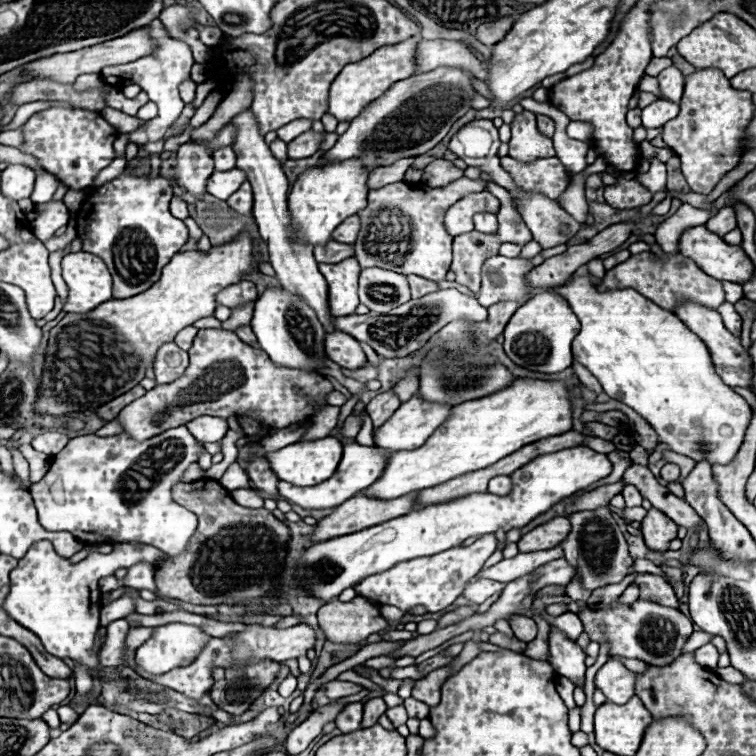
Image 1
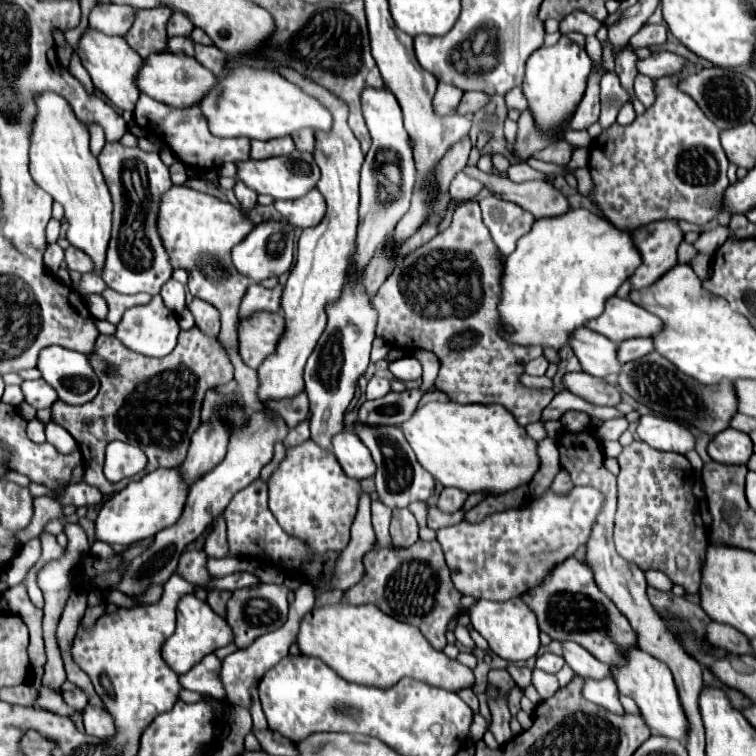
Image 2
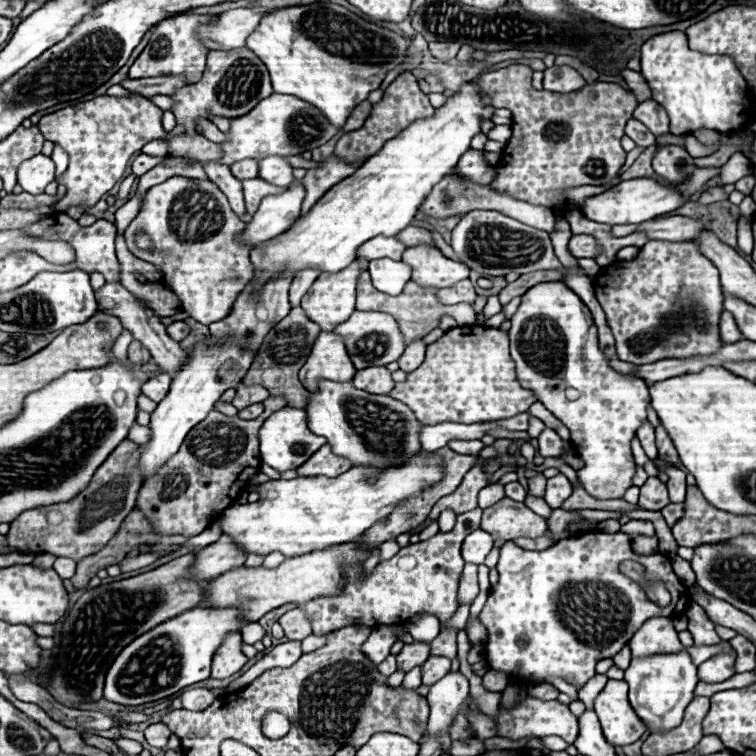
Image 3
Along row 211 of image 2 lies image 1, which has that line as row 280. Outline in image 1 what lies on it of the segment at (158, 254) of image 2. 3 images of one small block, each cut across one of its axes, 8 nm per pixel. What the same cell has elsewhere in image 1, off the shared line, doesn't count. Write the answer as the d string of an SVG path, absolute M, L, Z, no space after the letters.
M120 174L116 180L90 190L76 218L82 251L96 254L108 266L114 278L112 296L122 300L148 290L160 280L162 268L188 242L188 228L170 214L172 182L166 178L148 180L148 176Z

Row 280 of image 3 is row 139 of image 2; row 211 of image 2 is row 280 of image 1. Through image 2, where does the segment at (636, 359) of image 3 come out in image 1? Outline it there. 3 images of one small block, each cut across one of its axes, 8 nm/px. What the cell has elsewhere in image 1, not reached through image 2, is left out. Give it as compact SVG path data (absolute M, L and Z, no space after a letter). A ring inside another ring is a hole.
M640 252L630 256L626 262L614 266L612 270L608 270L604 274L604 278L598 282L596 286L600 292L604 290L622 290L622 288L634 288L636 292L640 292L642 296L646 296L648 300L652 300L654 304L658 304L664 310L674 312L676 304L682 304L682 300L690 300L696 304L702 304L706 308L716 310L726 298L724 298L724 288L720 280L710 278L708 274L704 274L694 260L682 256L680 252L676 254L666 254L666 260L662 260L658 254L652 252ZM670 294L674 296L676 302L670 302Z

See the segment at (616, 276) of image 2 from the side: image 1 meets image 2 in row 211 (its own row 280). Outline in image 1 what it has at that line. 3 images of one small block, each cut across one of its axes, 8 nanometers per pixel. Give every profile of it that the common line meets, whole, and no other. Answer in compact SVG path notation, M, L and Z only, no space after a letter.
M590 276L570 278L564 286L554 290L568 300L582 322L582 330L572 342L574 358L598 378L610 398L624 402L646 418L646 422L656 430L658 440L668 444L676 454L684 454L696 462L708 460L710 464L730 464L736 458L752 418L752 408L740 394L724 384L720 376L716 376L706 344L690 332L674 312L662 310L632 288L598 292L590 282Z

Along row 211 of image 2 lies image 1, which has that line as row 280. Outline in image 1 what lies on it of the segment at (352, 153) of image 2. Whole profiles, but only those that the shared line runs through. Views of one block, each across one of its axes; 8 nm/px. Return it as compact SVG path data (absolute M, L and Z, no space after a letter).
M354 258L342 260L340 264L320 264L320 272L328 282L328 300L332 316L350 316L356 312L358 300L358 274L360 264Z

